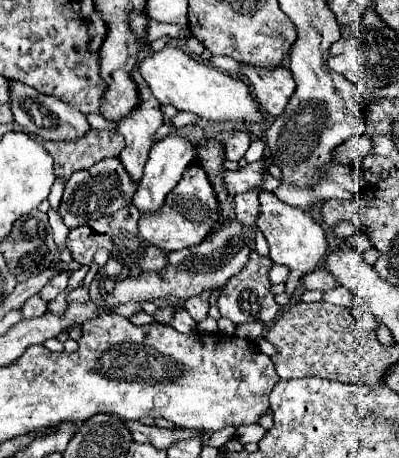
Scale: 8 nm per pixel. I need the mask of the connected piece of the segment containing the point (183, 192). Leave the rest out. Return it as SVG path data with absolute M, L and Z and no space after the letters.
M191 164L181 182L175 186L175 190L167 196L163 208L157 212L157 216L141 216L139 218L139 234L151 242L153 246L161 248L163 252L175 252L181 248L189 248L195 244L201 244L207 234L219 224L219 200L217 194L203 172L203 168Z

